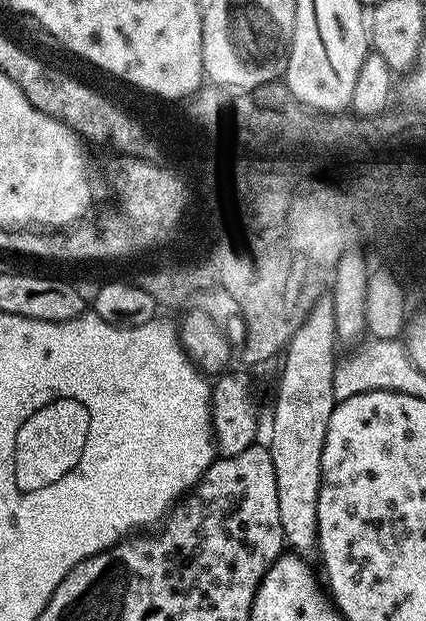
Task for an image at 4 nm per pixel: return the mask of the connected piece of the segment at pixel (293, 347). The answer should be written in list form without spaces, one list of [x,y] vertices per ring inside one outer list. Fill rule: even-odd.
[[[330,300],[315,305],[307,318],[294,326],[291,341],[282,354],[283,370],[279,373],[279,390],[275,393],[275,414],[271,417],[271,441],[273,472],[277,474],[277,512],[281,515],[281,527],[286,548],[290,552],[308,559],[316,556],[319,548],[317,527],[317,499],[321,487],[321,455],[325,451],[325,435],[329,431],[329,419],[337,404],[334,397],[334,369],[337,364],[335,345],[339,341],[335,307]]]

